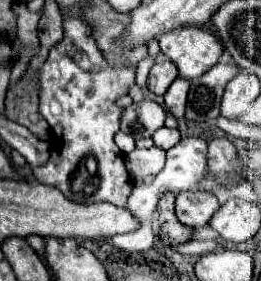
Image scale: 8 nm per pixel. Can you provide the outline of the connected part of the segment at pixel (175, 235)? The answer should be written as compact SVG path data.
M166 193L158 203L158 221L160 221L160 239L164 241L164 247L174 247L178 243L184 243L192 237L192 229L178 223L178 217L174 213L174 195Z

